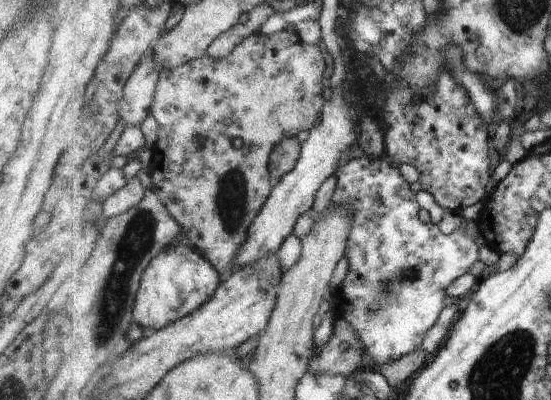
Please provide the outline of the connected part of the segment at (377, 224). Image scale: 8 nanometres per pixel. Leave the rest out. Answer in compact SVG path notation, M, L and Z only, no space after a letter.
M368 155L352 158L335 174L337 183L331 197L330 209L333 210L333 206L338 205L349 206L354 212L346 254L351 267L342 289L347 306L340 315L355 324L368 355L371 355L376 363L402 359L423 348L427 332L437 324L445 308L448 288L473 268L473 264L479 260L480 246L469 234L465 234L463 225L452 235L447 235L439 224L423 222L419 216L421 204L411 188L411 183L401 174L399 168L390 166L381 158Z

